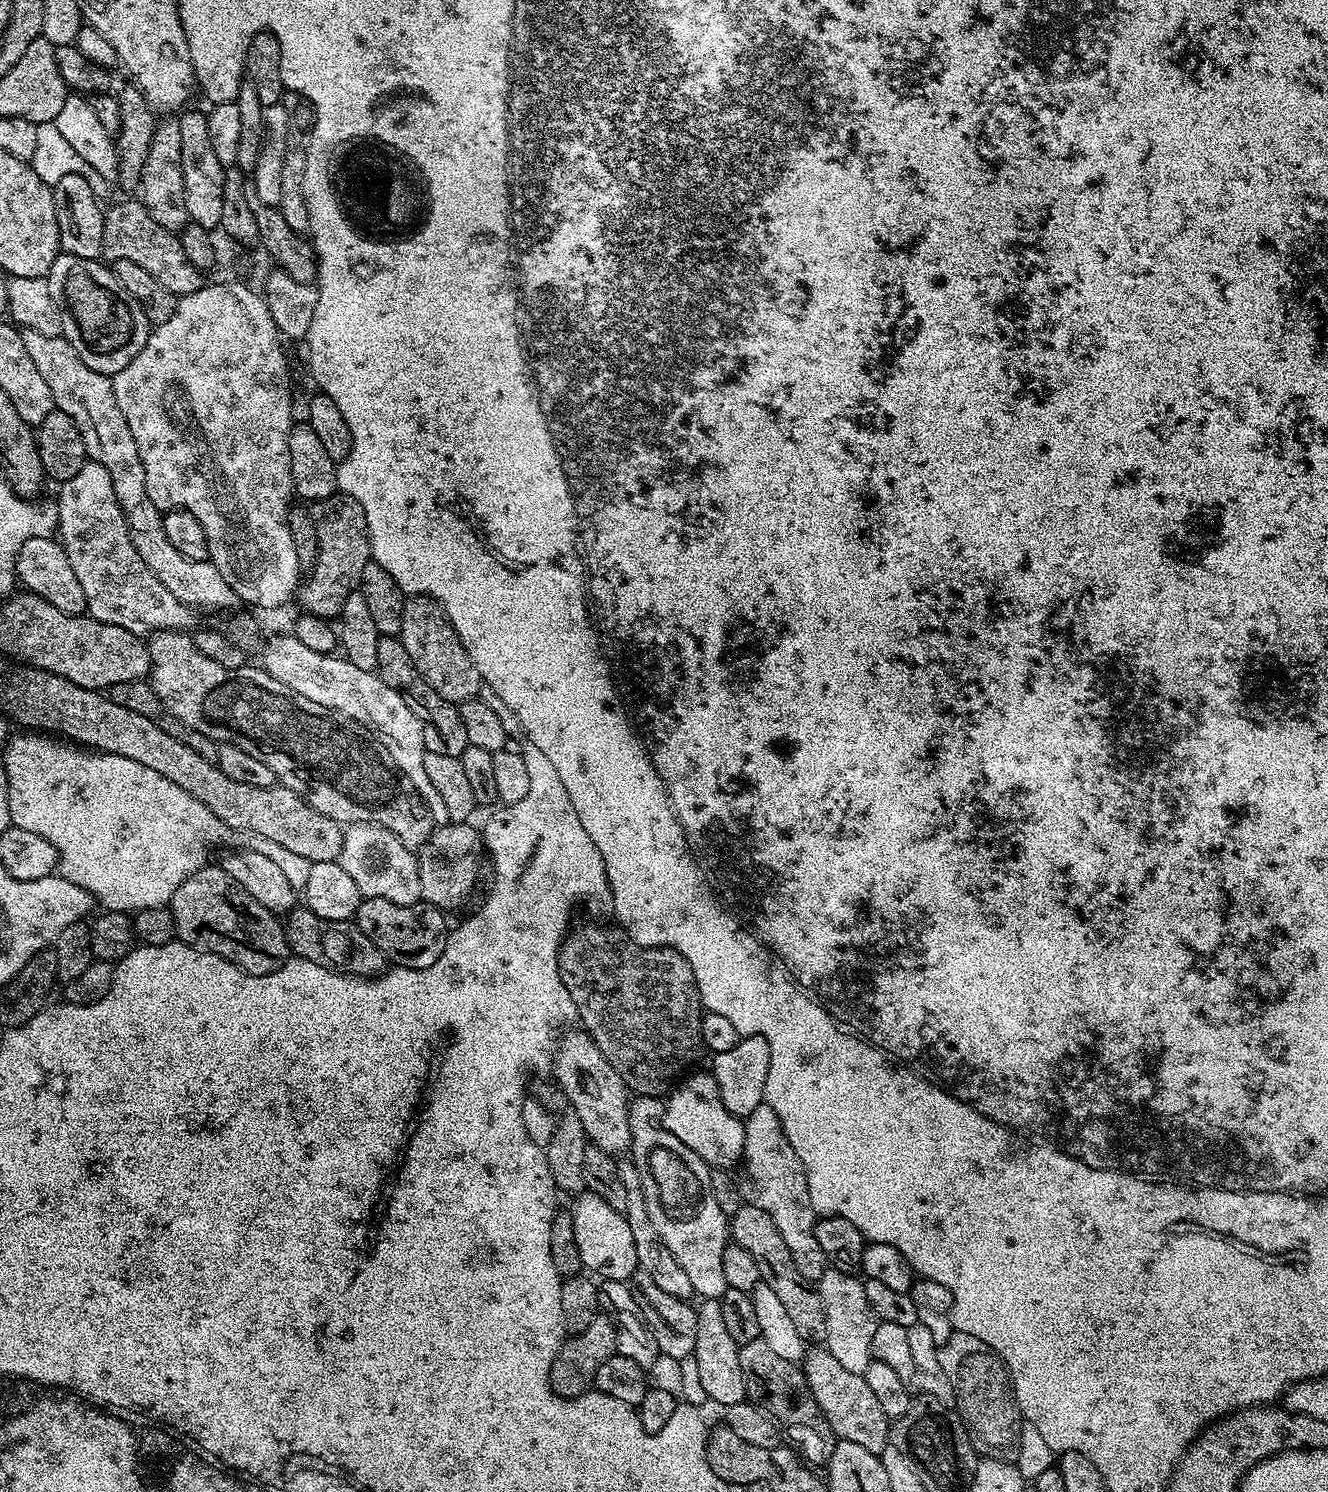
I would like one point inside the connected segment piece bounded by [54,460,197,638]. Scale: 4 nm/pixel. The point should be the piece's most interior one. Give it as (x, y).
(120, 590)

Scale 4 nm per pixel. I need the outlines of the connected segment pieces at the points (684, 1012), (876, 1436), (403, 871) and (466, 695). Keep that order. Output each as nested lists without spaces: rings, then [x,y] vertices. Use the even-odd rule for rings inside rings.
[[[584,924],[581,928],[573,927],[564,937],[558,954],[562,986],[570,990],[579,1023],[584,1023],[581,1024],[583,1031],[588,1033],[598,1050],[602,1050],[606,1062],[618,1070],[629,1093],[663,1097],[674,1082],[693,1067],[691,1064],[699,1058],[700,1052],[705,1051],[700,1025],[700,992],[694,974],[680,952],[673,948],[643,948],[629,940],[619,927],[611,927]]]
[[[812,1346],[804,1353],[802,1361],[804,1380],[812,1391],[814,1402],[822,1410],[826,1422],[830,1422],[832,1432],[839,1439],[854,1442],[866,1450],[877,1454],[890,1444],[890,1421],[882,1410],[876,1396],[866,1386],[863,1376],[846,1370],[834,1359],[827,1347]]]
[[[380,824],[347,825],[338,862],[357,884],[361,897],[386,898],[386,902],[399,904],[421,903],[422,882],[418,878],[420,862],[417,853]]]
[[[413,596],[405,599],[402,614],[402,630],[398,639],[406,646],[406,654],[410,654],[410,662],[418,670],[418,674],[442,698],[446,698],[457,706],[465,700],[479,697],[482,681],[474,662],[466,654],[462,642],[452,631],[448,617],[440,609],[440,605],[427,596]]]

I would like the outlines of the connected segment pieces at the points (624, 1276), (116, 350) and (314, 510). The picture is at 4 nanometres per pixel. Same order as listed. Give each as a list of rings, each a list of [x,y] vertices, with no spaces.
[[[587,1190],[581,1191],[573,1200],[576,1201],[570,1205],[570,1211],[574,1222],[574,1242],[578,1242],[581,1265],[600,1280],[631,1281],[640,1263],[638,1250],[634,1250],[634,1233],[630,1231],[630,1222],[624,1213],[614,1210],[614,1206],[598,1198],[598,1194]]]
[[[61,254],[50,266],[46,279],[56,310],[60,313],[62,335],[70,342],[70,346],[74,346],[74,350],[78,350],[78,358],[82,358],[90,370],[98,370],[103,376],[112,377],[118,370],[134,362],[138,350],[146,346],[150,325],[142,306],[126,291],[122,282],[118,282],[107,263]]]
[[[343,494],[315,501],[310,511],[318,530],[320,553],[304,582],[308,594],[298,594],[298,598],[308,596],[308,604],[332,604],[333,610],[339,613],[342,602],[346,602],[351,592],[357,591],[362,570],[366,570],[372,560],[372,541],[366,526],[366,514],[354,497]]]

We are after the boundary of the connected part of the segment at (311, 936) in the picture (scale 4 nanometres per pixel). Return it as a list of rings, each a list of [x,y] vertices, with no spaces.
[[[297,906],[286,917],[286,931],[293,957],[309,960],[330,969],[331,972],[343,972],[346,976],[371,978],[385,971],[386,961],[383,954],[352,920],[318,918],[310,909]]]

